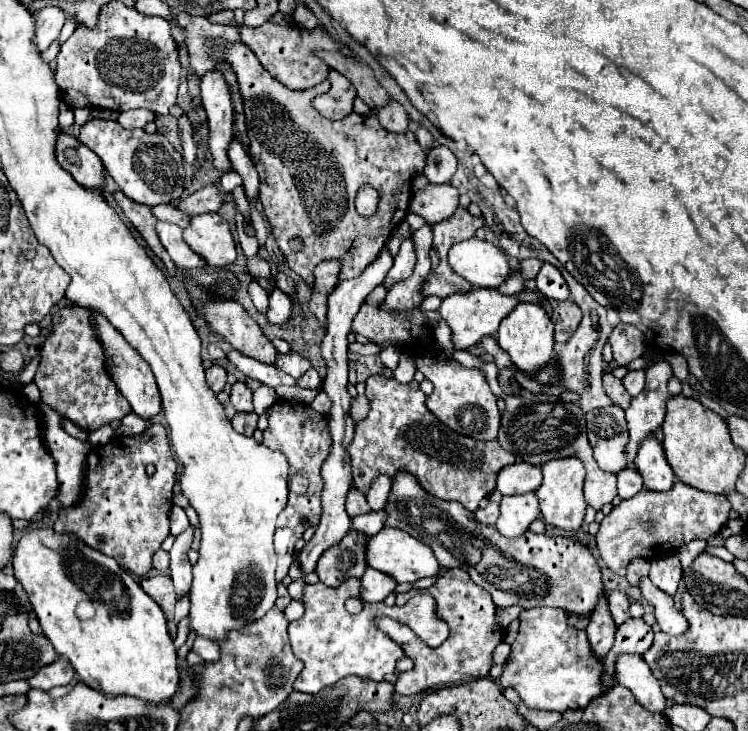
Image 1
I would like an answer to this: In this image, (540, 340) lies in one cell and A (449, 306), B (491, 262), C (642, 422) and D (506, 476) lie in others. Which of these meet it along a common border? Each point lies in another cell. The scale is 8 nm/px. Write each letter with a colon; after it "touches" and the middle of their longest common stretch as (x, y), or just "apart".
A: touches (513, 308)
B: apart
C: apart
D: apart

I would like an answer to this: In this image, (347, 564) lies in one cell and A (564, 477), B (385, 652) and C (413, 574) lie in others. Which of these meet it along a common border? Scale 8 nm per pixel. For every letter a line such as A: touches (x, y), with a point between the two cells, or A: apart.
A: apart
B: touches (340, 583)
C: touches (365, 553)

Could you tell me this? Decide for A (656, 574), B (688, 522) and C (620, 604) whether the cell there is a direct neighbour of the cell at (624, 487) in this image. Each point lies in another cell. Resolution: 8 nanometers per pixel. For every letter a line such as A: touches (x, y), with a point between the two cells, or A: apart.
A: apart
B: touches (633, 495)
C: apart

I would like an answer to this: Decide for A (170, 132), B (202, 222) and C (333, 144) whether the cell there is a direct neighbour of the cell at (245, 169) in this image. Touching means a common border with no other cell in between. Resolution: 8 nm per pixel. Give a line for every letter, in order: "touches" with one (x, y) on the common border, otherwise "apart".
A: apart
B: apart
C: touches (256, 172)

